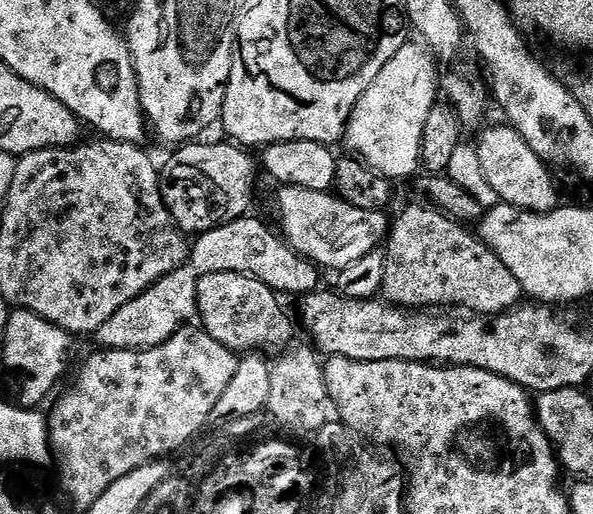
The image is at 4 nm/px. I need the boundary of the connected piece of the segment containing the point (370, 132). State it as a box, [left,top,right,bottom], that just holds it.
[344,40,439,180]

